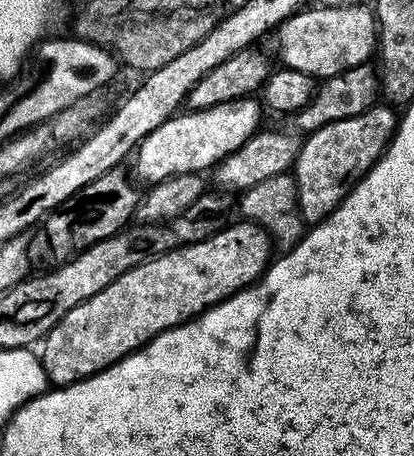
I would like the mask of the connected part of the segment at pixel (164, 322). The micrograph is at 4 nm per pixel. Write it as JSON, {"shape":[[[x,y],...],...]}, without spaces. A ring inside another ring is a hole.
{"shape":[[[241,220],[235,226],[223,225],[208,238],[201,238],[199,242],[187,242],[175,245],[173,248],[155,253],[155,258],[139,261],[128,272],[124,272],[116,280],[108,284],[96,296],[76,304],[72,312],[65,314],[55,326],[46,333],[40,343],[40,361],[47,379],[55,387],[68,386],[71,382],[81,382],[83,378],[90,378],[107,370],[115,362],[119,362],[126,355],[141,350],[146,343],[152,341],[158,334],[170,330],[181,322],[189,322],[197,318],[211,306],[216,306],[230,298],[239,290],[254,285],[266,272],[272,261],[270,246],[272,239],[257,222]]]}

